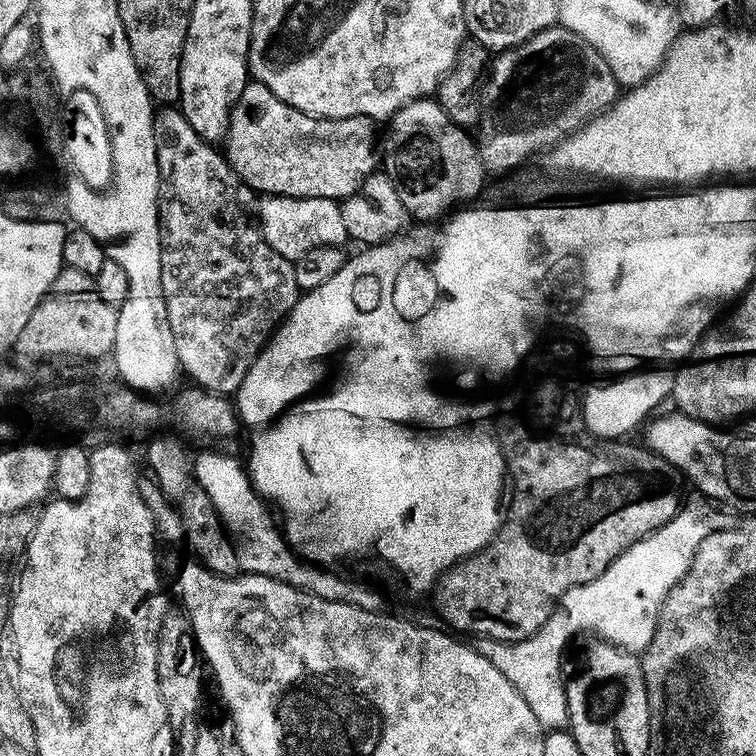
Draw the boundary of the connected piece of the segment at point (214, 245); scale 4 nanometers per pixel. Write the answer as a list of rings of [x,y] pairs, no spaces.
[[[164,106],[154,115],[154,142],[156,143],[156,157],[158,158],[158,174],[160,175],[160,266],[161,284],[164,302],[166,304],[166,318],[170,324],[170,334],[174,334],[174,346],[180,359],[180,367],[183,375],[189,376],[197,389],[204,392],[221,394],[234,394],[242,386],[242,378],[250,370],[250,366],[258,358],[258,354],[264,349],[265,344],[272,339],[273,332],[283,325],[292,307],[302,295],[302,290],[294,282],[294,266],[291,260],[287,260],[260,232],[258,223],[258,196],[252,191],[238,174],[228,165],[224,159],[223,151],[216,152],[209,141],[203,140],[198,134],[194,134],[194,126],[186,122],[179,107]]]

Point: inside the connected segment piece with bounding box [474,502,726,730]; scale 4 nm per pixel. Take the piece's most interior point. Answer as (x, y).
(621, 606)

